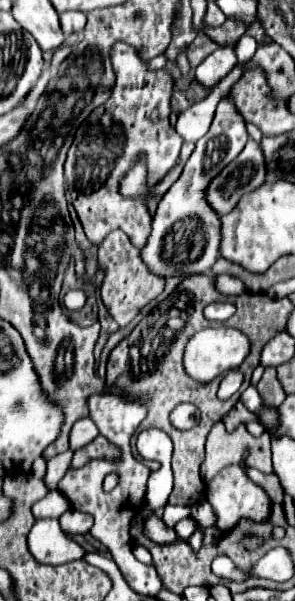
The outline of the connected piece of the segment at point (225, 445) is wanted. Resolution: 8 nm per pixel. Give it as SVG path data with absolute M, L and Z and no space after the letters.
M224 421L214 423L206 439L205 460L200 467L205 483L208 484L222 467L242 461L264 473L272 473L270 437L252 437L244 423L240 423L232 433L226 431Z

